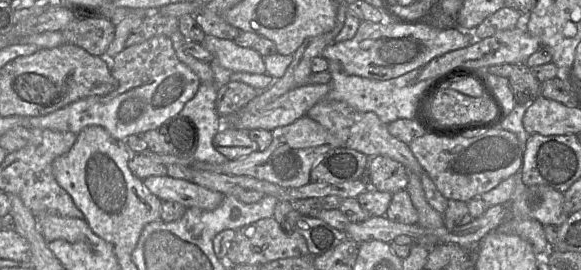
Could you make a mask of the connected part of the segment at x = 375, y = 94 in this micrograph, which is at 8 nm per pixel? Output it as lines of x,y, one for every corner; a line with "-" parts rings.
328,61
328,71
332,75
331,89
326,99
342,101
362,112
375,113
382,122
389,124
397,119
411,119
415,101
430,80
418,81
419,68
388,80
373,80
347,74
339,62

